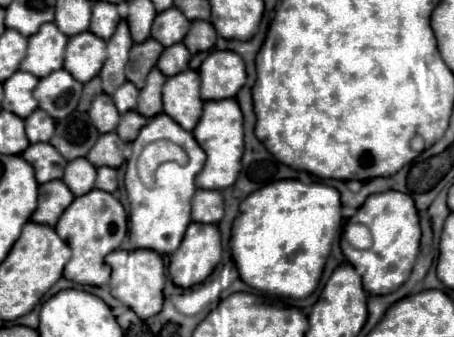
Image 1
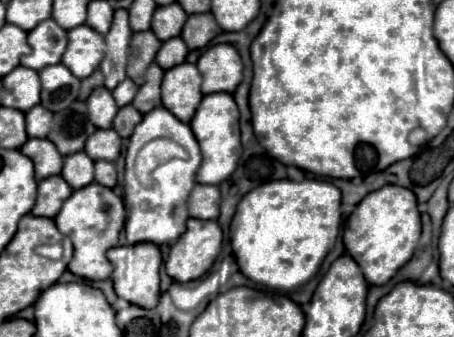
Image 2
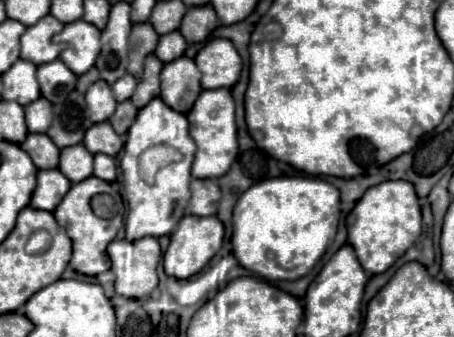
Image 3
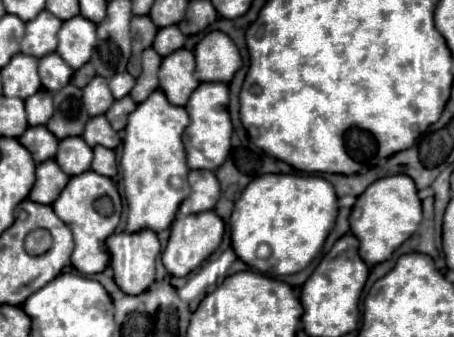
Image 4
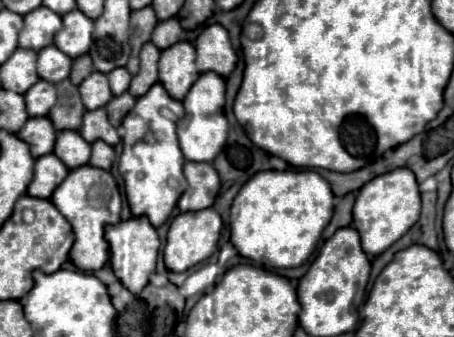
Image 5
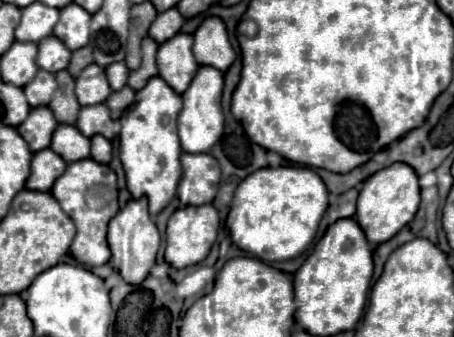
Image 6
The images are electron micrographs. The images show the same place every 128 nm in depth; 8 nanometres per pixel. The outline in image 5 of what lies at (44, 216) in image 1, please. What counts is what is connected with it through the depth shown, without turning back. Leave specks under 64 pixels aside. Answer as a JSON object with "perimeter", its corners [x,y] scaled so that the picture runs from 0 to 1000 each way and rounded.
{"perimeter":[[[119,457],[88,463],[88,475],[79,475],[75,493],[75,528],[62,552],[62,576],[75,588],[106,593],[115,570],[137,546],[145,516],[150,504],[141,499],[141,487],[132,487],[132,475],[123,475]]]}

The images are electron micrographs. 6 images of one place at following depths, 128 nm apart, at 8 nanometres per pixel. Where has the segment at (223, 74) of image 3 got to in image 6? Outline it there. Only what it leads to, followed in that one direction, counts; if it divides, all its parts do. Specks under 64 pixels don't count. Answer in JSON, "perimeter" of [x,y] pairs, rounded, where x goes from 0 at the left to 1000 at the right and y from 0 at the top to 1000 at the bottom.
{"perimeter":[[[454,53],[427,95],[427,166],[441,196],[467,196],[498,214],[520,172],[520,154],[502,119],[498,77],[485,53]]]}

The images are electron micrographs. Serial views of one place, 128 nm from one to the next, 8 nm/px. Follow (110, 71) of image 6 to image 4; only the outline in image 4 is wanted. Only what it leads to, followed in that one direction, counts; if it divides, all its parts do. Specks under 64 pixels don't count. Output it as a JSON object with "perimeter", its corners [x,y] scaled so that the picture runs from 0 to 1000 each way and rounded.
{"perimeter":[[[264,214],[264,220],[256,220],[251,231],[242,231],[242,261],[247,261],[247,279],[251,279],[251,291],[256,297],[264,297],[264,291],[273,291],[273,285],[282,285],[286,279],[286,267],[295,261],[295,231],[282,220],[282,214]]]}

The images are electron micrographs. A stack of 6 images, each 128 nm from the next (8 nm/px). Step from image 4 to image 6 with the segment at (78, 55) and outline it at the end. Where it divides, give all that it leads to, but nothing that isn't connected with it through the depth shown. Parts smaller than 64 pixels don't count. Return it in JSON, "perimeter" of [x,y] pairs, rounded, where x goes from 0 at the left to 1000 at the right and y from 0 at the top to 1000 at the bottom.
{"perimeter":[[[150,12],[132,30],[132,59],[119,83],[119,107],[141,125],[150,148],[185,142],[198,119],[198,42],[172,12]]]}

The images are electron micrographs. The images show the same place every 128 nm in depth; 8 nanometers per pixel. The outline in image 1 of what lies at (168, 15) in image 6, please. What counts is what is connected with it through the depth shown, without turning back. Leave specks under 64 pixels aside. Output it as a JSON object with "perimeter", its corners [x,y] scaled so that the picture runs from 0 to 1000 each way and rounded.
{"perimeter":[[[383,131],[379,142],[361,142],[352,178],[348,178],[348,208],[361,214],[361,226],[383,226],[392,214],[405,214],[419,184],[419,154],[405,142],[405,131]]]}

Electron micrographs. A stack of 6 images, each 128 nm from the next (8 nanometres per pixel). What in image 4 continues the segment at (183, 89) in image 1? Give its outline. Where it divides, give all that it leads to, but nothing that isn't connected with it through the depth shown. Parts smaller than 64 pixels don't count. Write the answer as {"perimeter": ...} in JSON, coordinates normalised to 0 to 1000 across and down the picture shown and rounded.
{"perimeter":[[[396,142],[379,166],[366,166],[352,196],[352,267],[383,315],[410,315],[419,279],[441,255],[432,237],[427,160]]]}

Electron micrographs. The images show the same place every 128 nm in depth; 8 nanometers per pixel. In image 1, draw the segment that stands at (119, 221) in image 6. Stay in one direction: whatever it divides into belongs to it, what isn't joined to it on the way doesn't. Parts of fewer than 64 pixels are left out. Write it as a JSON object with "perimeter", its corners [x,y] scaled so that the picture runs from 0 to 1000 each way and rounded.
{"perimeter":[[[256,742],[233,760],[233,783],[247,795],[242,872],[300,926],[308,950],[326,950],[357,920],[361,861],[361,777],[348,748],[335,742]]]}

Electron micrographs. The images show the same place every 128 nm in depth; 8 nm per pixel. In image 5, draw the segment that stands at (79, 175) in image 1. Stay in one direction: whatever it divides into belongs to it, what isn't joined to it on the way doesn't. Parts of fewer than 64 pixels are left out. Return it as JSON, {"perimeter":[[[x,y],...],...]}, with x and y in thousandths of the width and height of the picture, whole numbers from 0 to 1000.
{"perimeter":[[[128,392],[119,457],[150,504],[176,499],[198,475],[198,427],[172,392]]]}

